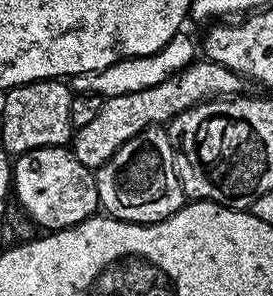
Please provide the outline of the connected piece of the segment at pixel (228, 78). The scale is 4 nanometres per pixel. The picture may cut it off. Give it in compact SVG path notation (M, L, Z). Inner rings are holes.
M194 60L178 74L163 80L163 84L155 84L155 88L143 88L143 92L127 92L123 96L105 98L99 113L89 123L83 124L83 128L75 131L71 139L73 155L77 157L79 164L96 172L104 162L111 160L111 156L115 156L115 152L119 152L119 148L123 148L123 144L127 144L127 140L139 136L139 132L152 126L164 127L172 122L175 116L199 102L244 95L245 86L247 79L236 74L231 68L218 62Z

